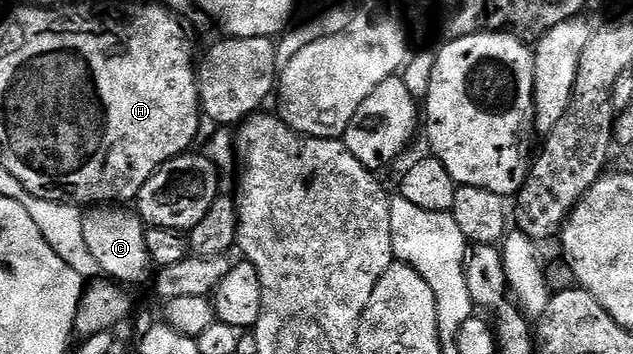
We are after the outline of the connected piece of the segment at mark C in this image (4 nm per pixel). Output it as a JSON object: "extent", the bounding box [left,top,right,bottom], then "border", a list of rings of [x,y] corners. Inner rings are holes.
{"extent":[82,203,150,283],"border":[[[101,203],[84,213],[82,235],[86,235],[86,247],[98,263],[100,273],[117,283],[144,281],[150,270],[148,234],[146,226],[135,212],[116,203]]]}

